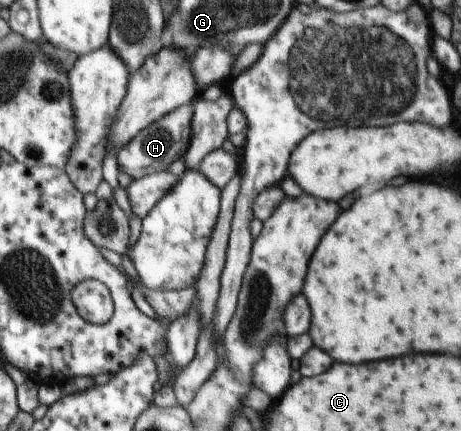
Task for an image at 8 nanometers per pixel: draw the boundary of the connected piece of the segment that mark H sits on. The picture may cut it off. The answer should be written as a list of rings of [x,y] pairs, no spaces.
[[[194,102],[180,106],[141,130],[126,146],[118,149],[117,163],[120,172],[134,179],[152,176],[164,172],[175,160],[183,158],[191,142],[191,122],[194,114]]]

